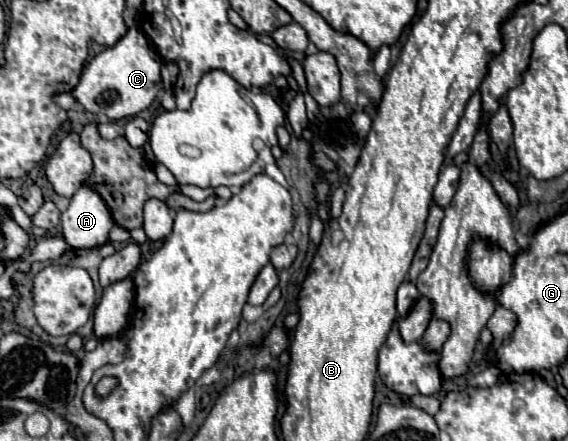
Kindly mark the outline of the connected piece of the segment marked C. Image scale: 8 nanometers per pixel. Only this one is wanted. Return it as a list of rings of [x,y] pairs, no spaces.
[[[133,27],[125,33],[125,37],[117,41],[115,47],[103,49],[83,67],[81,79],[77,87],[71,91],[71,95],[89,113],[95,115],[103,113],[113,121],[133,117],[153,103],[161,87],[159,69],[161,69],[161,61],[155,47],[139,27]]]

